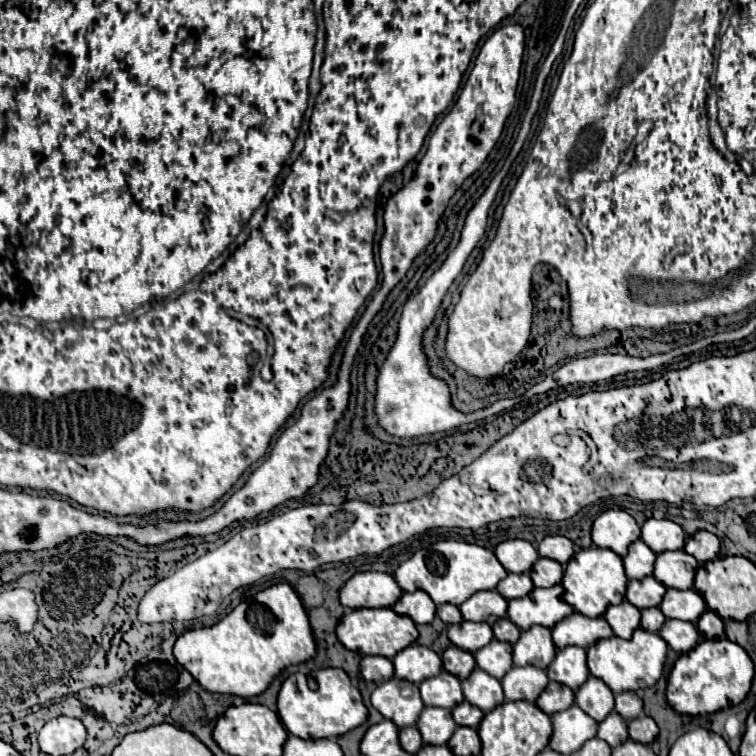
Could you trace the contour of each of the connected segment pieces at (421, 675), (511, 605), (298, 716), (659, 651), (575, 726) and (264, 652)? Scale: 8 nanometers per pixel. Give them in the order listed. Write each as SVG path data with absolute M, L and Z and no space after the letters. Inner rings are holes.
M418 643L402 649L394 659L396 677L402 677L406 681L414 681L416 685L424 679L436 677L442 671L442 659L436 651L430 647L422 647Z
M554 585L548 589L534 589L526 597L508 601L508 617L522 629L530 629L532 625L544 625L552 629L558 621L572 615L574 607L566 603L562 585Z
M318 669L318 675L314 675L314 679L318 681L318 689L312 691L308 687L308 679L304 673L294 673L290 675L282 687L280 687L280 693L278 693L278 715L284 723L284 727L292 733L292 735L298 735L302 739L322 739L322 737L340 737L344 733L348 733L350 729L362 725L366 719L368 719L368 709L362 701L362 695L360 691L350 683L350 677L342 671L342 669Z
M638 627L630 639L620 639L614 635L608 637L606 641L596 641L586 649L590 673L602 679L614 693L652 687L662 677L666 651L668 651L666 641L662 641L662 637L656 633L646 633L642 627Z
M578 705L554 713L552 725L554 725L554 733L550 739L550 749L562 755L572 755L588 739L596 737L598 731L598 723L592 717L588 717Z
M278 583L258 595L258 601L242 601L232 613L212 627L190 629L182 633L174 643L176 661L206 689L214 693L230 693L238 697L256 697L268 689L272 679L288 665L298 665L310 661L316 653L314 635L310 629L308 615L304 615L304 605L298 593L288 583Z

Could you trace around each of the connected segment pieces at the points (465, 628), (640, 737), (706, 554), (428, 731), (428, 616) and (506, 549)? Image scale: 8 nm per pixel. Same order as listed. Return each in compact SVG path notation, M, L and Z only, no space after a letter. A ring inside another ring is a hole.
M460 621L458 625L450 625L448 639L460 649L476 653L478 649L488 645L494 639L494 635L492 635L492 627L488 623Z
M638 717L634 721L628 721L628 733L630 739L648 745L658 737L658 725L650 717Z
M696 531L694 535L690 535L686 539L686 553L690 553L692 557L696 557L700 563L712 561L718 557L720 551L720 539L708 531Z
M424 707L418 719L418 731L428 745L446 745L452 733L456 731L456 721L452 719L450 709Z
M414 591L414 593L402 593L402 597L396 601L392 607L398 615L410 617L414 623L432 623L436 605L430 599L428 593L424 591Z
M508 539L494 549L498 561L510 573L528 573L538 561L538 551L524 539Z

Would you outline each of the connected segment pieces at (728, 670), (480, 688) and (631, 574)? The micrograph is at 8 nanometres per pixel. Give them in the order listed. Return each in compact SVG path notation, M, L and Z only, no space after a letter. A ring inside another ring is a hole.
M704 639L692 651L678 657L668 677L668 703L674 711L686 715L716 713L738 705L750 691L754 665L748 653L728 639Z
M478 667L462 681L462 691L464 699L482 709L482 713L490 713L494 707L506 701L500 681Z
M638 539L638 541L634 541L634 545L630 545L628 555L622 561L624 561L628 579L642 579L642 577L652 575L654 563L656 563L656 553L642 539Z

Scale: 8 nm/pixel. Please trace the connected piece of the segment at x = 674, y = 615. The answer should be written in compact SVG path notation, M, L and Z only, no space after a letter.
M668 589L666 597L660 603L660 609L668 619L696 623L698 617L706 611L706 603L704 603L702 595L694 589L688 589L688 591Z

